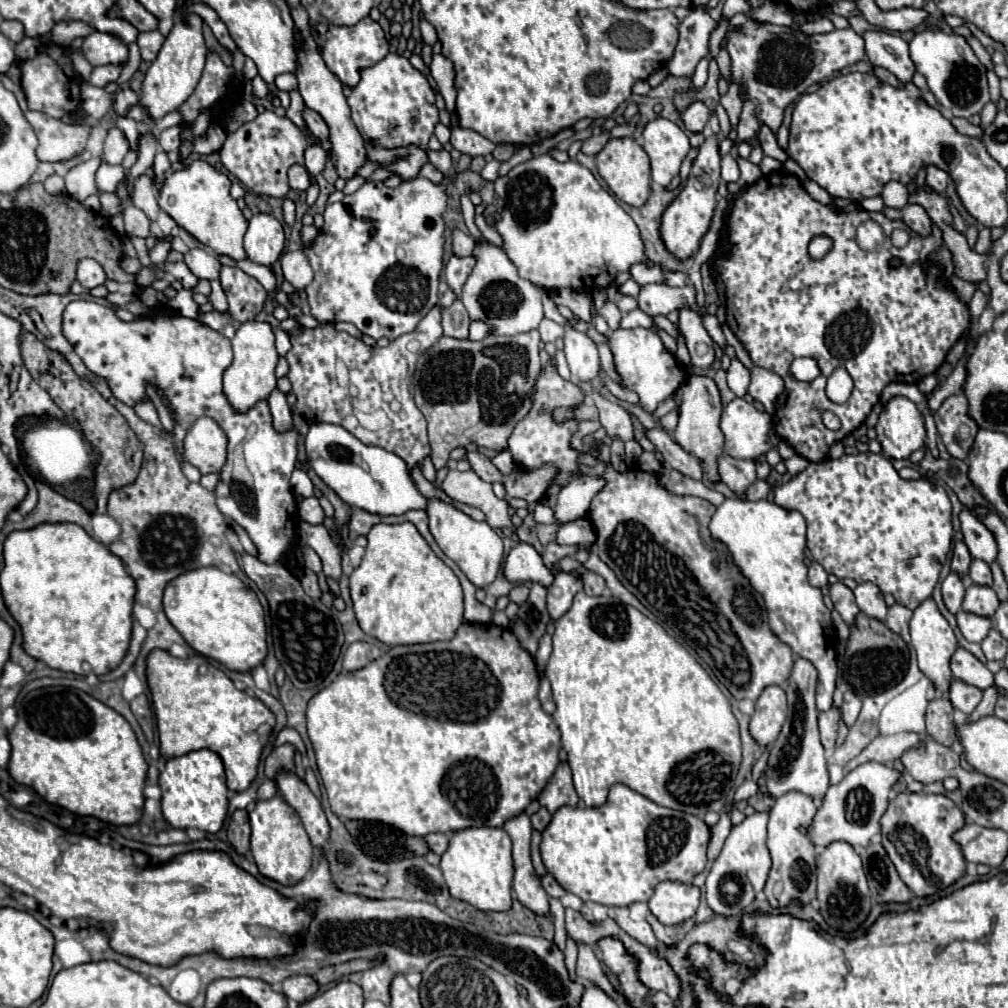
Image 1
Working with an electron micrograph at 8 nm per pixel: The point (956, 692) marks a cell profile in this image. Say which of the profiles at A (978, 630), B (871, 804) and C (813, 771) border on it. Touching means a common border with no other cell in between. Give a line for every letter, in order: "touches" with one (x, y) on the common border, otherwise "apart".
A: apart
B: apart
C: apart

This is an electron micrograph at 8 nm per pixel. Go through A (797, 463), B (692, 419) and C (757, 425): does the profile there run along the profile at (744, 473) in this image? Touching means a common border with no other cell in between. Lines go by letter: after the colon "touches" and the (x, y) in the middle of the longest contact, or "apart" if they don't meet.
A: apart
B: touches (717, 466)
C: touches (738, 458)

